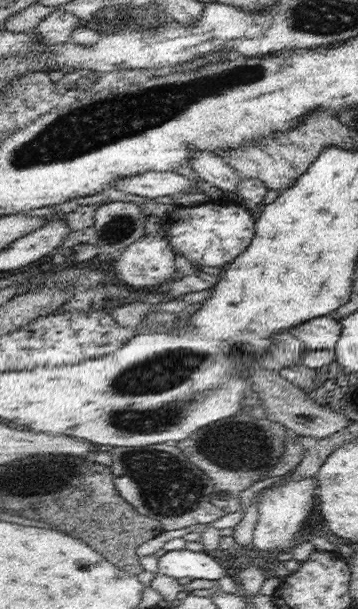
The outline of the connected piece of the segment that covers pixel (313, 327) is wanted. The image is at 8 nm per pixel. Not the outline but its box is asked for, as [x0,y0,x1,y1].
[287,315,342,351]

